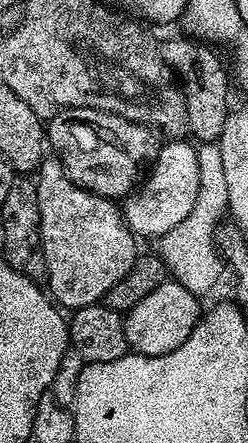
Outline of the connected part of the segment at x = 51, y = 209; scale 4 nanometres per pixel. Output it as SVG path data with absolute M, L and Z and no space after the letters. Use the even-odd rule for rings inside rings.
M46 156L41 159L41 164L35 171L35 181L39 198L41 251L43 260L47 264L45 282L52 301L69 312L84 306L98 305L105 294L115 284L119 284L119 280L129 275L135 260L139 257L138 239L125 221L122 207L114 199L102 198L101 195L82 190L80 186L74 184L65 175L63 164L56 156Z

